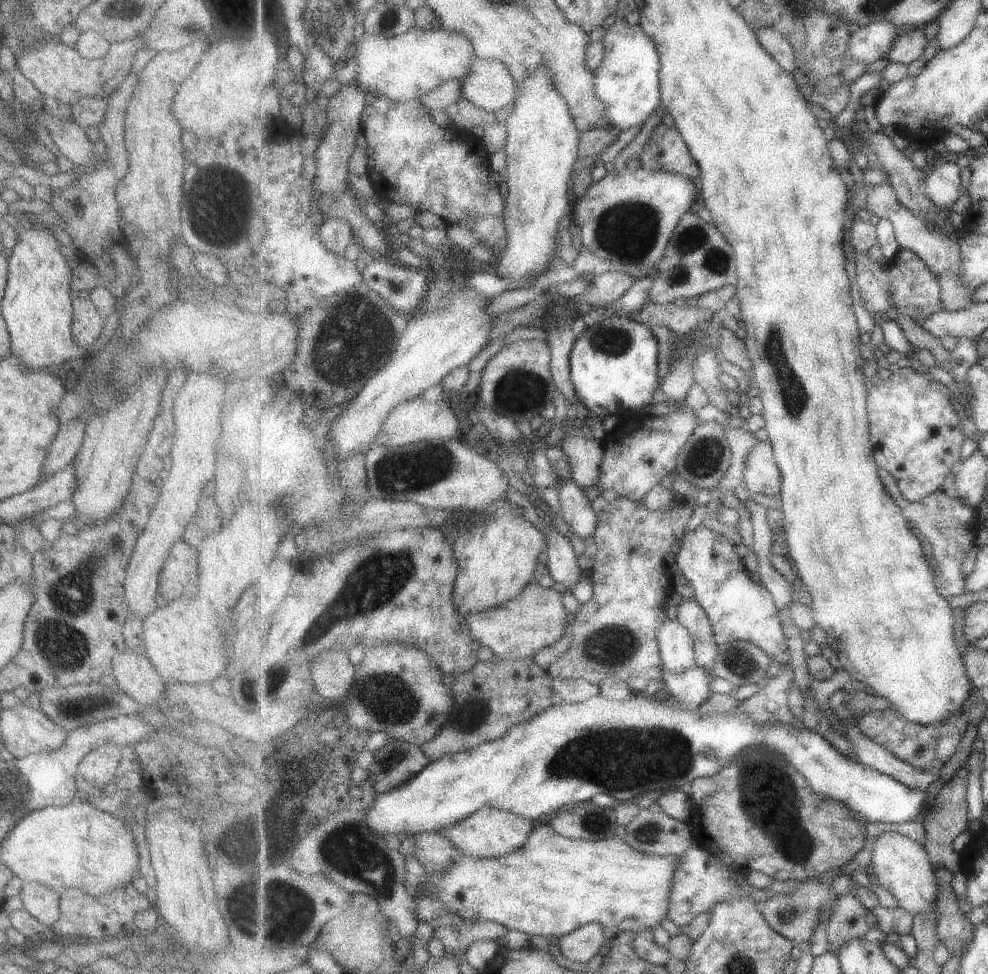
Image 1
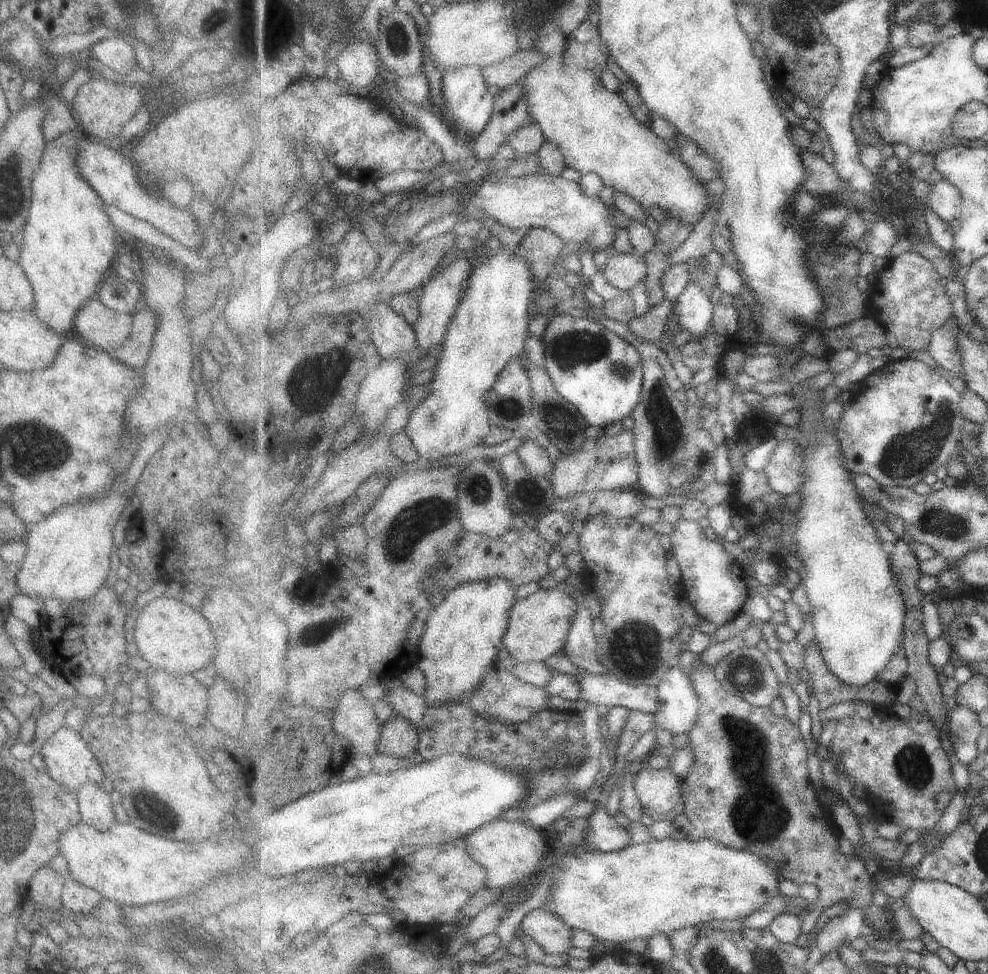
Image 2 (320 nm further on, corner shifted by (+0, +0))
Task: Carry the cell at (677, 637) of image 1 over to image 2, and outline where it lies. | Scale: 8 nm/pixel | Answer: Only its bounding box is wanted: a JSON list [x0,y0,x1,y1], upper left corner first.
[655,666,700,735]

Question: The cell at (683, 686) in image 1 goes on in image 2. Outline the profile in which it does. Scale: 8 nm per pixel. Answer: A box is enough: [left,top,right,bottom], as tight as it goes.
[574,671,657,712]

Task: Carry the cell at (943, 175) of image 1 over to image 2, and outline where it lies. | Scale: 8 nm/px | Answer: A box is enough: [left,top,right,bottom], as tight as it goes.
[928,178,963,224]

